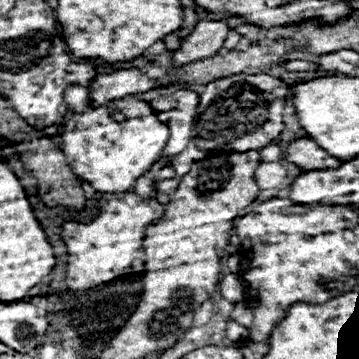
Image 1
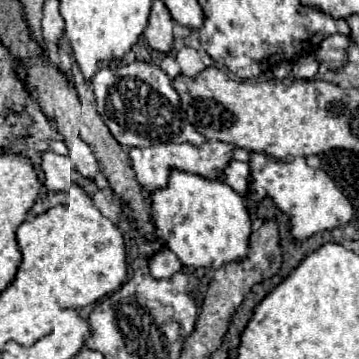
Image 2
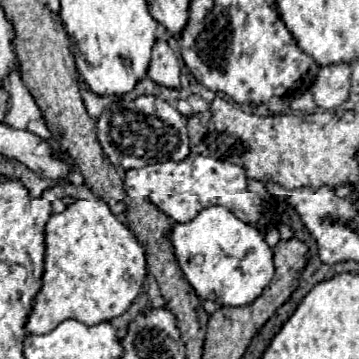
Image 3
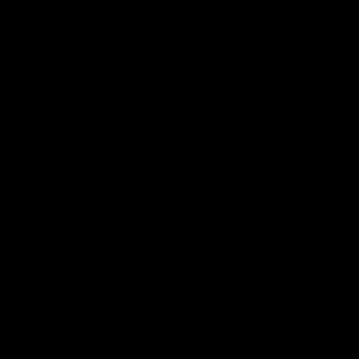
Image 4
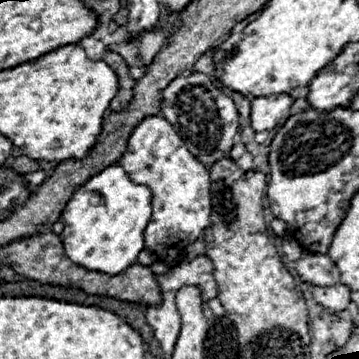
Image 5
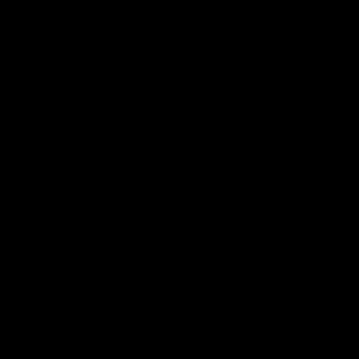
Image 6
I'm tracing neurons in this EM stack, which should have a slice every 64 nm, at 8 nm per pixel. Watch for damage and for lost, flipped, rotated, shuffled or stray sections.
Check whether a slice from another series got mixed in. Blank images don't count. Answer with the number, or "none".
none

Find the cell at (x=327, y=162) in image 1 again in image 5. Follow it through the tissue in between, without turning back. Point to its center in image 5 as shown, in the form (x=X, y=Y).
(x=266, y=111)

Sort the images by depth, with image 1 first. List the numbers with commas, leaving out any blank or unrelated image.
1, 2, 3, 5

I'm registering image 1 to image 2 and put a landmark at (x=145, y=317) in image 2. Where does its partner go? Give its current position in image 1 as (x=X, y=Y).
(x=29, y=65)

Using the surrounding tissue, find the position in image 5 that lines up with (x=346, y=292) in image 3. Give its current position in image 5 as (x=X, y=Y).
(x=127, y=346)

